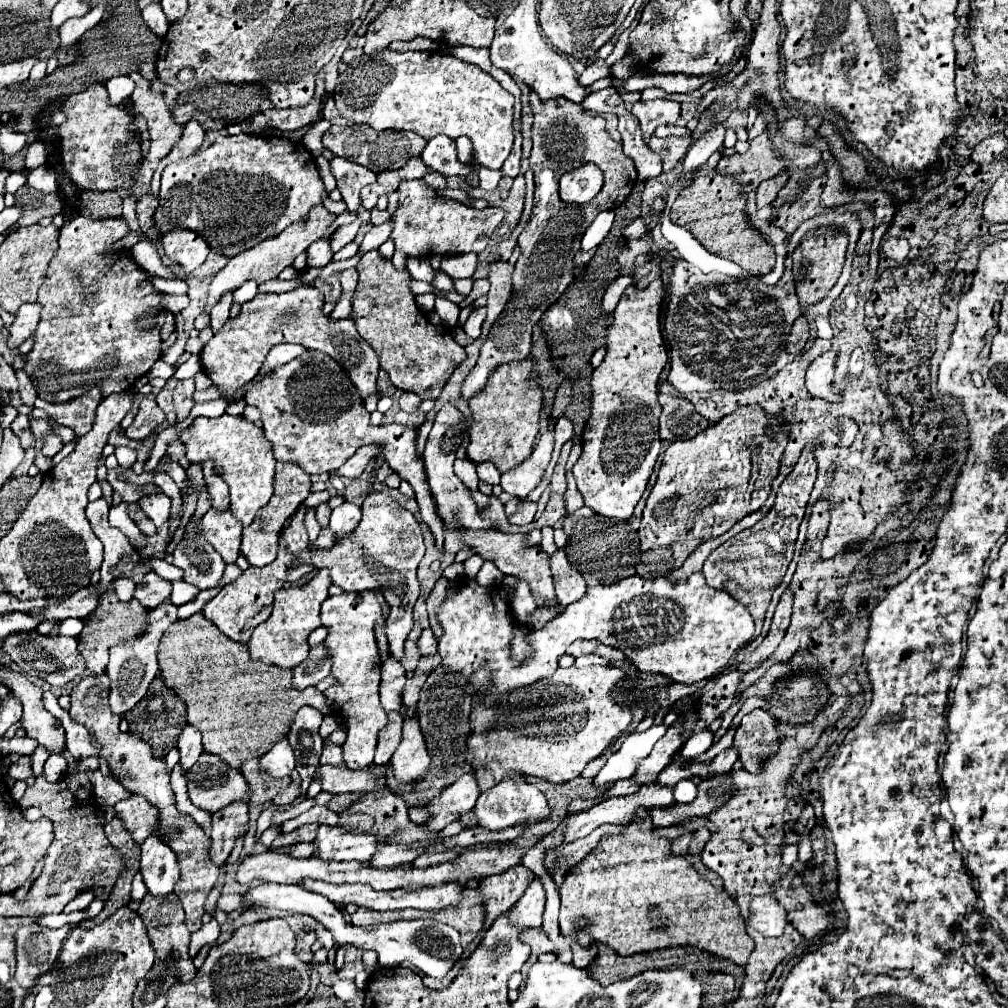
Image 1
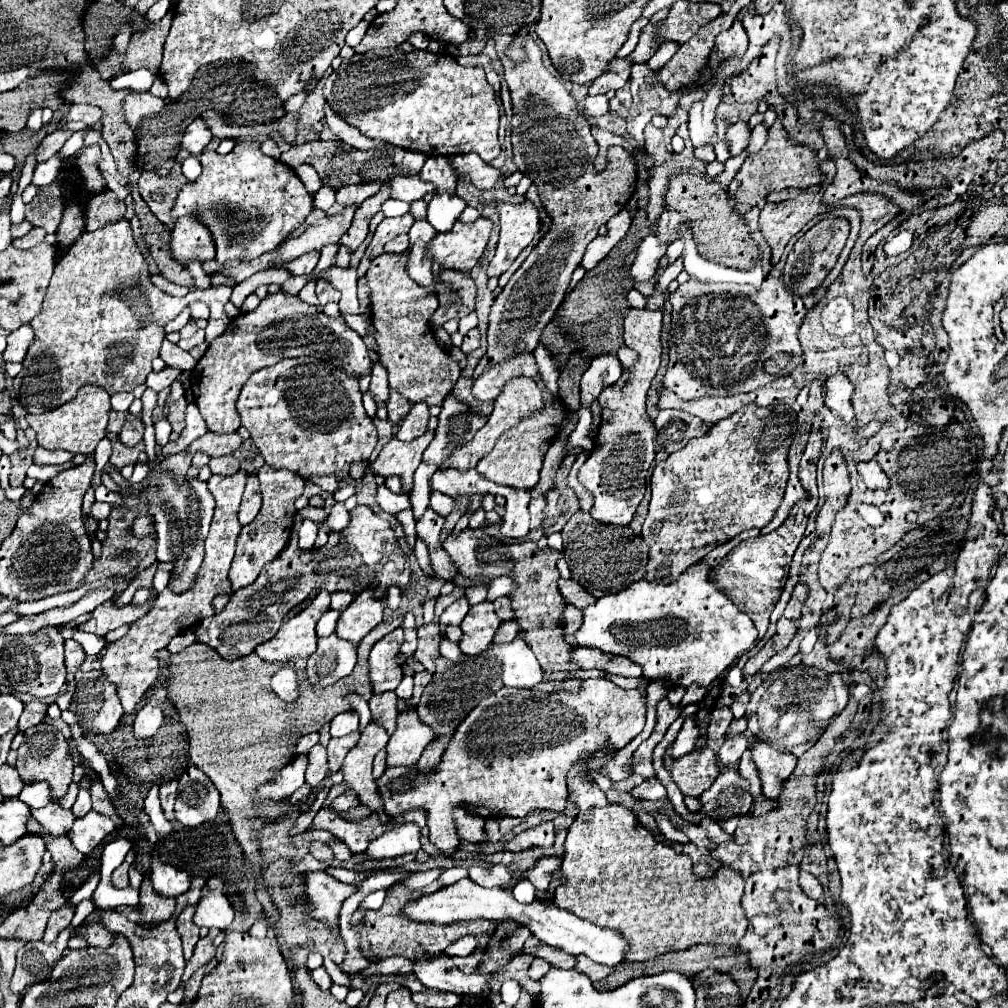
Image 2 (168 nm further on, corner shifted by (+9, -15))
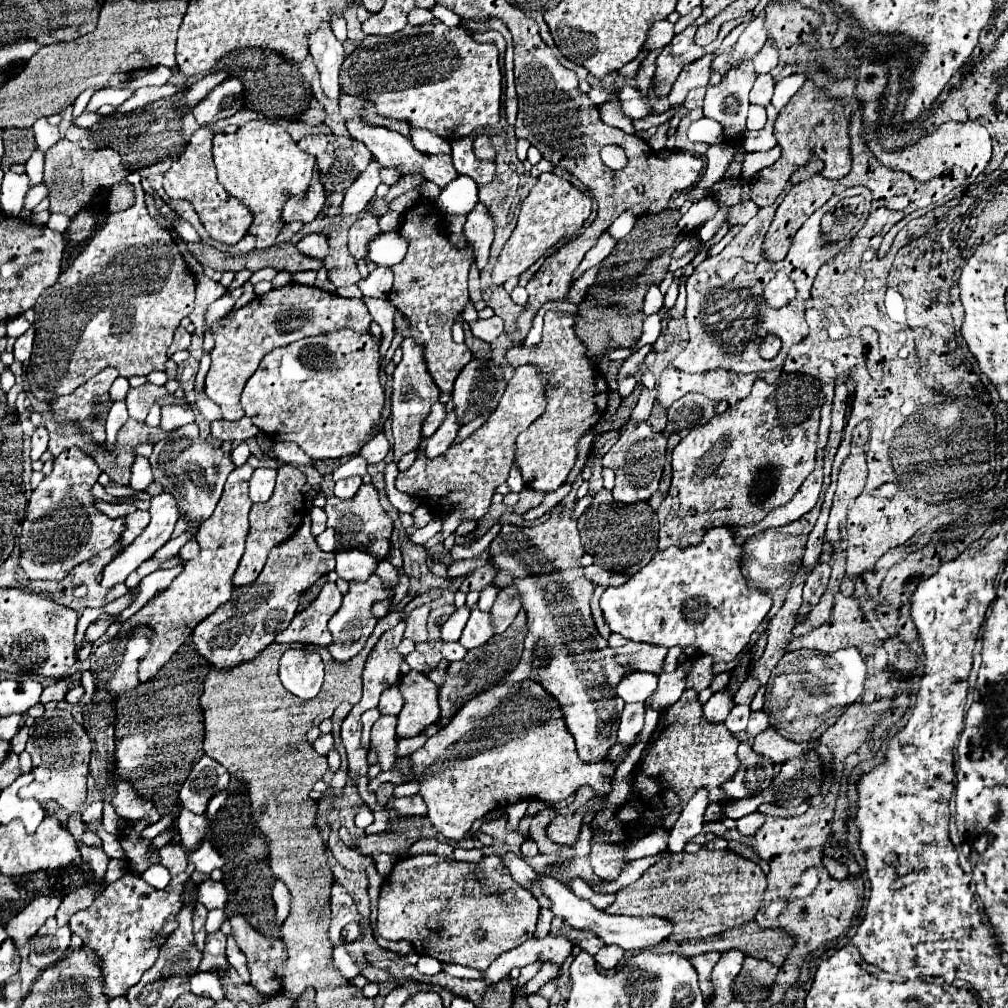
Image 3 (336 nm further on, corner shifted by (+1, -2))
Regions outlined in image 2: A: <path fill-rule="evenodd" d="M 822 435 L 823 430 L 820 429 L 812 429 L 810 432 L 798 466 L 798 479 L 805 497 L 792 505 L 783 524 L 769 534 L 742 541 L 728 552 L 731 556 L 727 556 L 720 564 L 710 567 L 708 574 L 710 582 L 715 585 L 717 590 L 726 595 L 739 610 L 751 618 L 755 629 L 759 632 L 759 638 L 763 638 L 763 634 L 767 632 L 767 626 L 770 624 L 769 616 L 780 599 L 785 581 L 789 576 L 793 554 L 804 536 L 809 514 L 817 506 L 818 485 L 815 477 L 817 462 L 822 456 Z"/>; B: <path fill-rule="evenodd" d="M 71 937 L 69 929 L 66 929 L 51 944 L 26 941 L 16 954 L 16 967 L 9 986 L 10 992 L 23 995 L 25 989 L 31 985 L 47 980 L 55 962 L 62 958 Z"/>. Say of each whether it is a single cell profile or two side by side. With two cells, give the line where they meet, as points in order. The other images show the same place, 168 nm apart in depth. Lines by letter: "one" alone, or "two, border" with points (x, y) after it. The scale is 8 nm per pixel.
A: one
B: one

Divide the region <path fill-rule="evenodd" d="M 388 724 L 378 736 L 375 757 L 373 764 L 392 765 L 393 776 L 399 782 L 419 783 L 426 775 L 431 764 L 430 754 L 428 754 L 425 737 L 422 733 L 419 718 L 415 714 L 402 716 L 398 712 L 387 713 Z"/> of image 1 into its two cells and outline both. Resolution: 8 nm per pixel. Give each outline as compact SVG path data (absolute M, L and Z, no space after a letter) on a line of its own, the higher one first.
M398 712L387 713L388 724L385 725L383 731L378 736L375 757L373 764L387 765L390 758L394 755L398 745L400 745L401 735L403 731L403 716Z
M409 714L403 719L400 745L389 764L394 769L393 776L399 782L419 783L429 770L431 758L417 715Z

